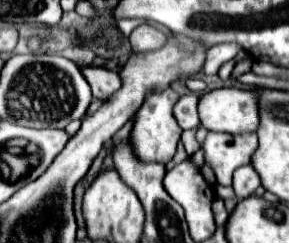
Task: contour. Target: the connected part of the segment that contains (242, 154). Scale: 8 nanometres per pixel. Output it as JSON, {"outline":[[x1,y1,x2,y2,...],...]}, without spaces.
{"outline":[[208,131,202,143,204,161,216,173,220,185,232,185,234,169,248,165,254,149,258,147,256,135,230,135]]}

